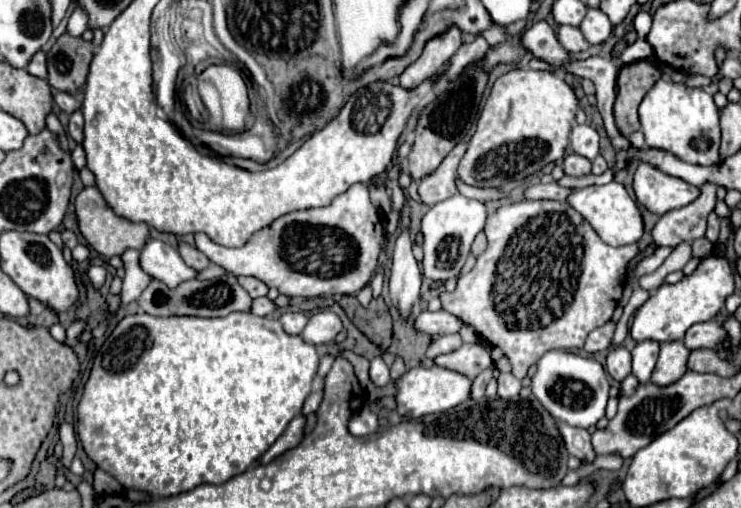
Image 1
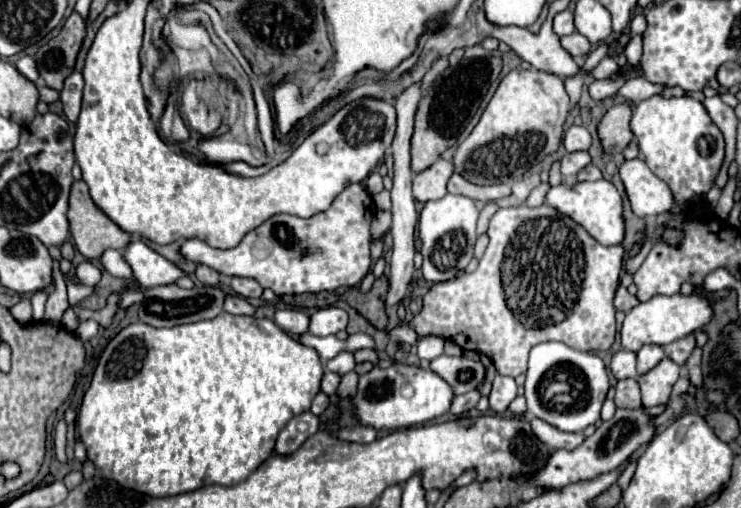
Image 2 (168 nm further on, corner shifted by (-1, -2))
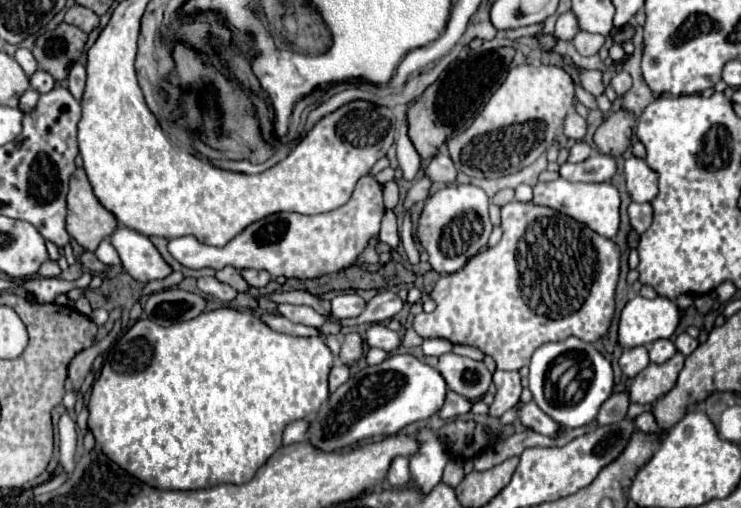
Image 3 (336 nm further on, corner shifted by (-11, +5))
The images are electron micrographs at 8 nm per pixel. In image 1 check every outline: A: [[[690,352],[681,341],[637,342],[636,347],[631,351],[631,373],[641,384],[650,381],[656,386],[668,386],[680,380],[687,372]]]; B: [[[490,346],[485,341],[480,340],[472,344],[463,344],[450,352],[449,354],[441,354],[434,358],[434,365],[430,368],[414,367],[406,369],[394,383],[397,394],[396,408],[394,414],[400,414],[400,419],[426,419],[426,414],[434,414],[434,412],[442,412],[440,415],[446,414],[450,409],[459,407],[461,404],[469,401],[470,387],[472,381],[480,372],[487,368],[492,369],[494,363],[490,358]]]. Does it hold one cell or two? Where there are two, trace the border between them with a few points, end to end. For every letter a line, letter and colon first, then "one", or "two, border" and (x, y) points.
A: two, border (659, 343), (658, 356), (649, 380)
B: two, border (434, 365), (452, 369), (463, 374), (471, 381)

